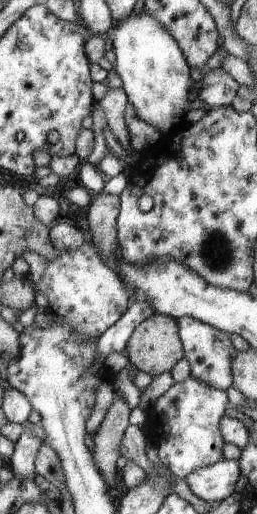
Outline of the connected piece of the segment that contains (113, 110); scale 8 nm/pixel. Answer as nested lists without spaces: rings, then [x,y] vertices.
[[[123,88],[107,89],[107,94],[100,100],[101,108],[105,111],[107,125],[117,138],[122,148],[132,149],[131,138],[125,123],[124,112],[127,109],[128,99]]]

